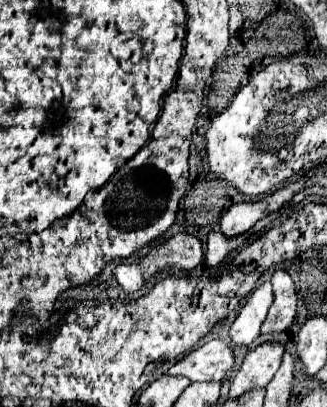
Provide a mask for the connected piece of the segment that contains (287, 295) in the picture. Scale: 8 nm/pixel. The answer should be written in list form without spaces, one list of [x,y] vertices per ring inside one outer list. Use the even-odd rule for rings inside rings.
[[[275,270],[273,278],[273,306],[261,326],[261,334],[273,334],[273,332],[287,332],[295,320],[295,308],[297,308],[297,292],[291,276],[285,270]]]

